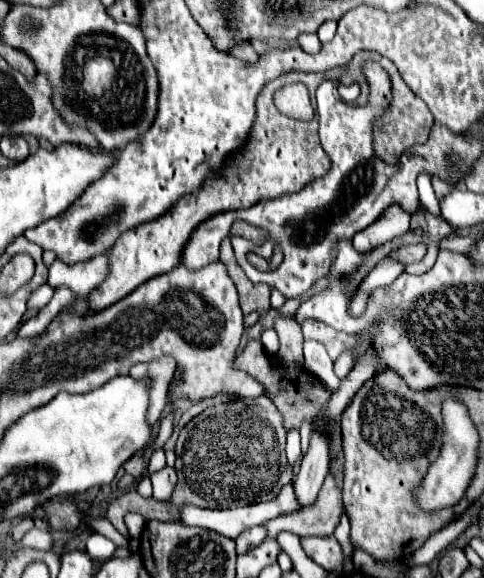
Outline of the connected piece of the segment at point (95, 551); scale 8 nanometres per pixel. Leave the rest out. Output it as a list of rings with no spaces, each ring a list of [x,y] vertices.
[[[93,533],[89,539],[87,539],[87,549],[89,549],[89,555],[93,557],[99,557],[99,559],[111,559],[115,553],[117,553],[117,545],[107,539],[105,535],[101,533]]]

